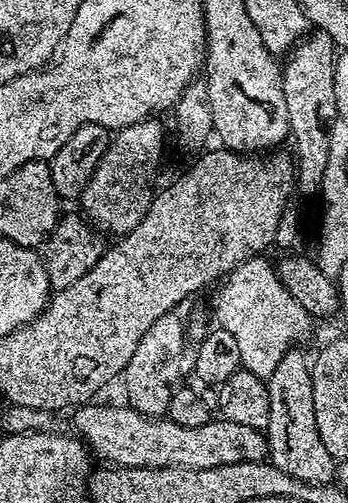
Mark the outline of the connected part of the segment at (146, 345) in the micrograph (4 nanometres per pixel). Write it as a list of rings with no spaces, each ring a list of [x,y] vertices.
[[[171,312],[160,316],[152,323],[152,328],[144,332],[132,360],[128,360],[124,381],[126,381],[126,398],[131,410],[146,415],[147,418],[162,418],[170,409],[170,391],[179,381],[178,373],[182,370],[182,353],[188,343],[188,326],[182,322],[181,313]]]

